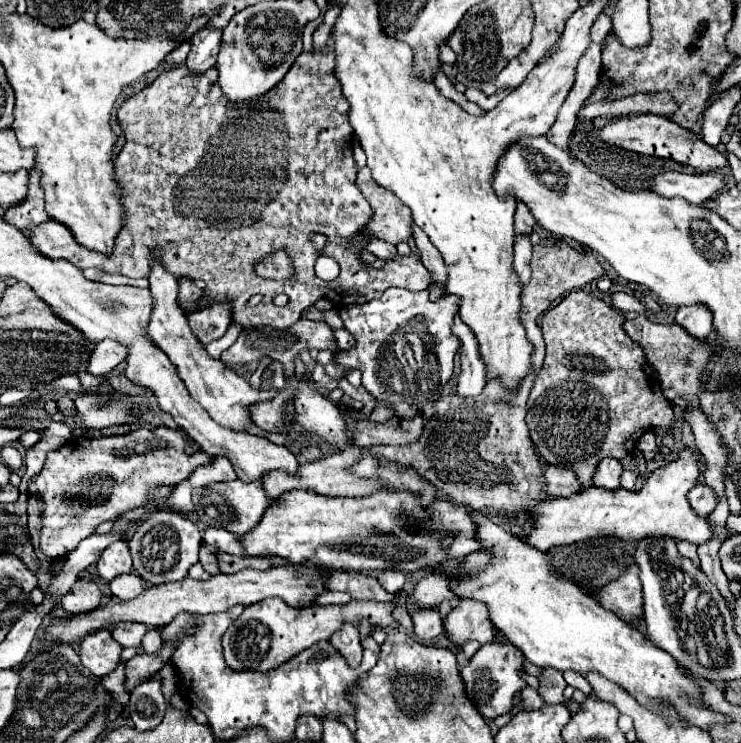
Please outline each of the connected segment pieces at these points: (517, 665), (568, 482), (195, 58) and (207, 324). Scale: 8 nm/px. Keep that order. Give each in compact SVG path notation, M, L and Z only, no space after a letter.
M495 638L493 642L483 644L467 662L467 666L461 670L463 682L467 686L467 694L485 718L493 720L501 714L507 714L513 706L515 692L527 686L527 682L521 676L523 660L525 656L521 654L521 650L517 650L517 646L513 646L511 642L501 642L501 638Z
M543 466L545 474L545 488L549 490L551 496L569 496L579 492L577 476L571 470L559 468L559 466Z
M202 29L191 39L191 51L187 56L187 68L191 74L203 74L216 65L219 44L222 42L221 29Z
M227 302L215 304L211 308L205 308L197 314L187 314L187 322L193 330L193 334L197 336L197 340L207 346L209 342L221 338L229 324L231 324L231 314L229 314L229 306Z

